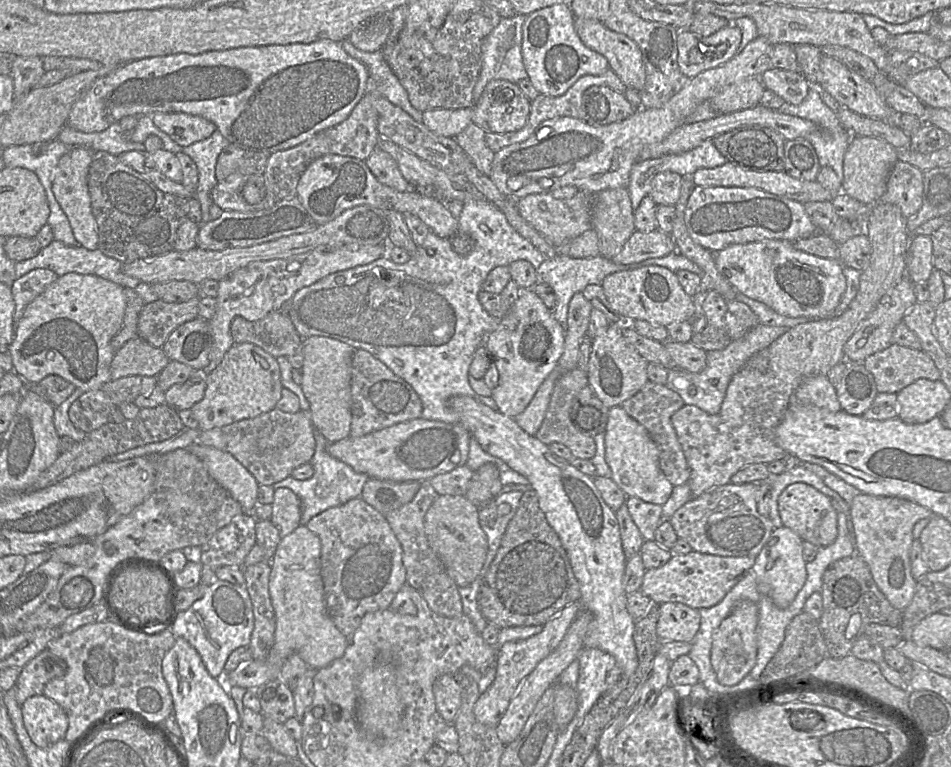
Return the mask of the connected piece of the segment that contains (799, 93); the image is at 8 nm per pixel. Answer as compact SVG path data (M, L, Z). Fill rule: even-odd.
M772 68L765 71L760 80L765 89L771 90L786 103L798 105L811 88L801 71L794 72Z

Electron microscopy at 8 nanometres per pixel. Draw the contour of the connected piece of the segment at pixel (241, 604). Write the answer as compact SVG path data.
M217 579L207 587L205 594L196 600L187 610L175 610L171 620L173 635L184 638L199 653L209 674L217 678L224 671L228 656L238 647L248 646L254 628L254 613L252 601L246 586L232 584L228 581Z

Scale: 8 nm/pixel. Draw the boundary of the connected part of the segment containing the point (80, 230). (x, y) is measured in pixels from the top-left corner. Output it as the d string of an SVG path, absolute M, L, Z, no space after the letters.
M85 146L70 148L59 160L54 172L52 190L71 225L78 244L88 250L98 248L98 227L92 212L91 197L88 189L88 173L94 151Z

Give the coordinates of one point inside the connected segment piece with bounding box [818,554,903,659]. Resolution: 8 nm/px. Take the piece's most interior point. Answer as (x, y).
(851, 599)

